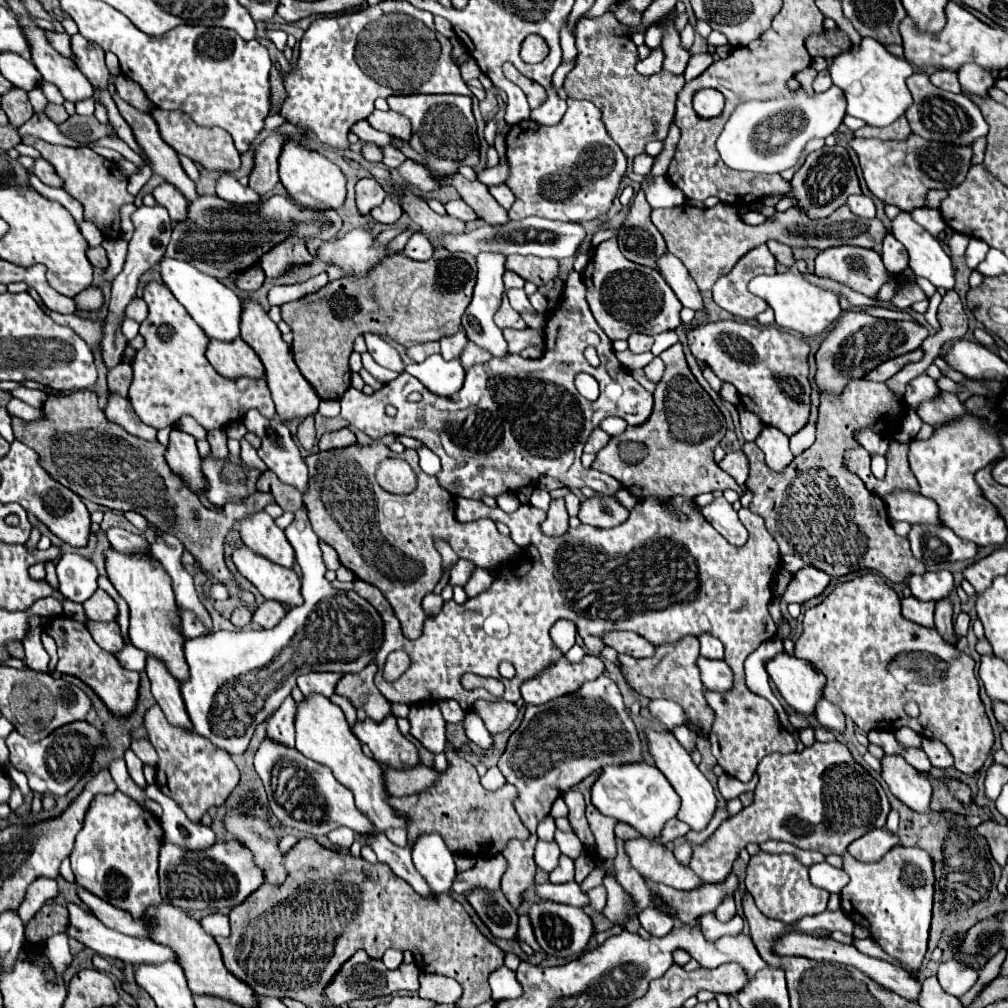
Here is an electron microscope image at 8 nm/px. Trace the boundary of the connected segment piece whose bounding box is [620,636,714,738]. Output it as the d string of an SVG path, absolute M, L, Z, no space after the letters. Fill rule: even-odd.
M686 636L676 644L662 644L656 646L656 654L652 658L632 658L628 654L620 654L620 662L628 674L630 686L646 696L646 698L666 698L684 708L684 714L688 718L690 732L708 738L708 732L712 730L714 712L708 708L708 702L704 698L704 684L700 680L700 668L696 668L696 660L700 656L700 642L696 636Z

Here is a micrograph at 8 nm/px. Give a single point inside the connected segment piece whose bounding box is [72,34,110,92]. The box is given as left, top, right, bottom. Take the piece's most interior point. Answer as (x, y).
(89, 58)

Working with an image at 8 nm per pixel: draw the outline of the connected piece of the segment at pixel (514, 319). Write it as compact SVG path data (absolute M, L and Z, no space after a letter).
M506 294L502 296L502 306L500 306L500 310L498 310L498 326L504 330L504 328L524 328L526 324L524 324L524 320L522 320L522 316L508 304L508 298L506 298Z

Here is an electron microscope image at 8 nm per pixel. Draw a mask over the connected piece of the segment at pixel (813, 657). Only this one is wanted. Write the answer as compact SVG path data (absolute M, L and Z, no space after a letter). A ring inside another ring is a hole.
M866 574L840 582L832 590L832 594L824 598L822 604L804 612L802 626L802 636L794 642L796 656L814 664L814 668L818 668L828 678L824 696L832 700L832 704L840 706L840 710L848 718L852 718L858 728L862 728L864 732L876 728L890 732L906 726L924 738L934 738L946 744L946 748L954 756L954 766L960 772L974 774L982 768L992 750L994 734L978 694L980 686L974 674L974 660L968 654L960 652L956 646L944 642L934 628L924 628L904 618L900 612L898 594L878 574ZM908 702L918 704L918 718L910 718L904 712L904 706Z

